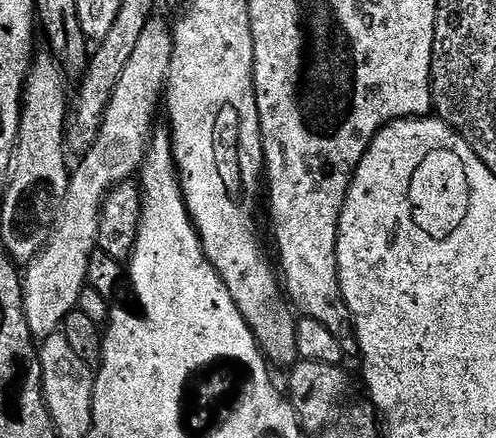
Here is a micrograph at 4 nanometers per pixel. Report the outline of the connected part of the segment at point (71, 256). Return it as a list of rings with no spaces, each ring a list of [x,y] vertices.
[[[152,18],[141,30],[141,39],[137,41],[137,47],[133,49],[133,55],[129,57],[125,71],[121,74],[121,82],[117,82],[117,90],[113,90],[113,98],[109,98],[109,106],[103,115],[101,130],[93,142],[93,146],[74,165],[67,181],[65,198],[55,213],[55,219],[51,225],[51,233],[47,235],[47,241],[43,243],[43,249],[32,258],[22,273],[23,278],[23,309],[27,315],[27,322],[32,336],[46,338],[56,335],[60,331],[63,319],[79,306],[81,290],[87,287],[87,271],[89,270],[89,258],[99,243],[99,211],[103,208],[103,201],[107,199],[107,193],[117,184],[132,179],[131,175],[138,173],[143,167],[143,158],[147,155],[149,141],[152,139],[151,115],[160,111],[161,101],[165,96],[167,87],[167,75],[173,58],[173,31],[170,23]]]

